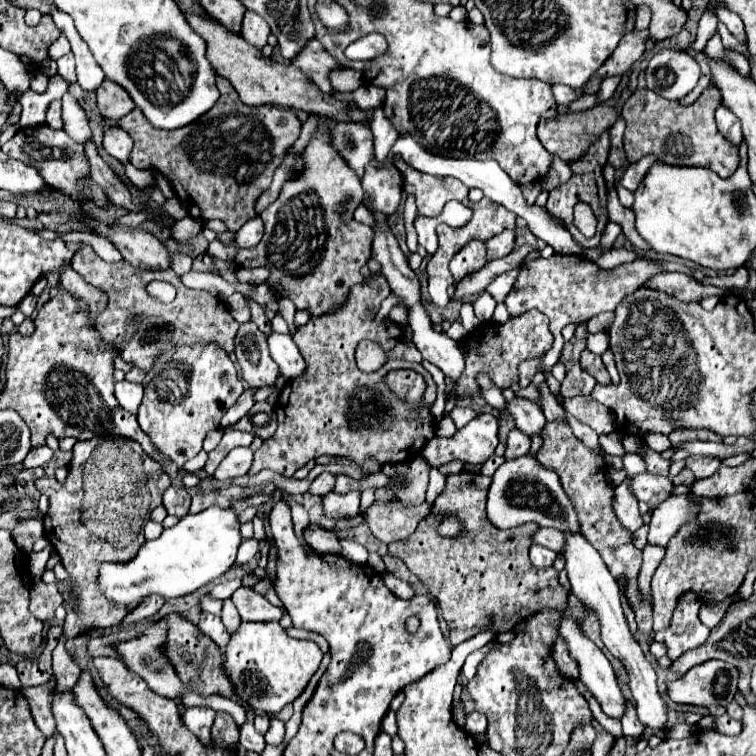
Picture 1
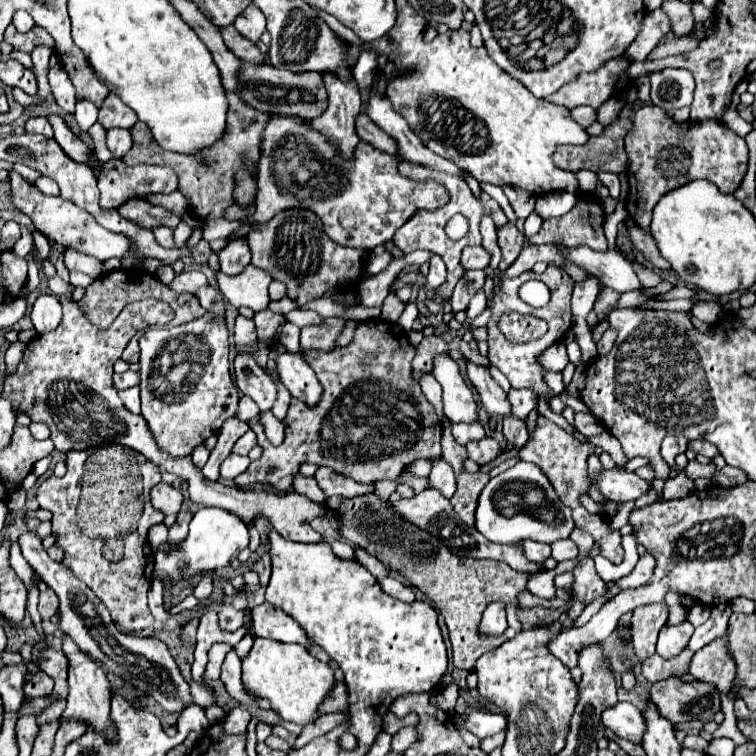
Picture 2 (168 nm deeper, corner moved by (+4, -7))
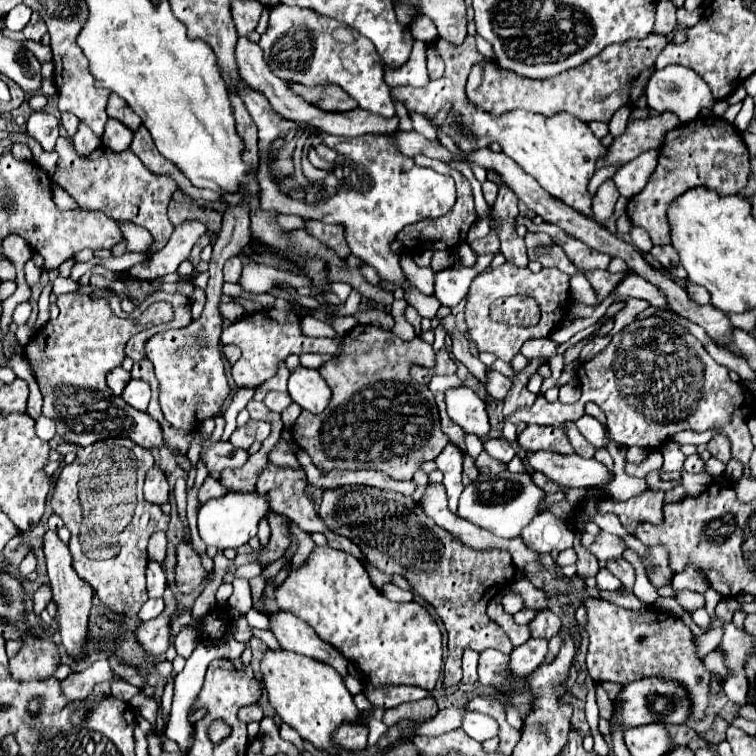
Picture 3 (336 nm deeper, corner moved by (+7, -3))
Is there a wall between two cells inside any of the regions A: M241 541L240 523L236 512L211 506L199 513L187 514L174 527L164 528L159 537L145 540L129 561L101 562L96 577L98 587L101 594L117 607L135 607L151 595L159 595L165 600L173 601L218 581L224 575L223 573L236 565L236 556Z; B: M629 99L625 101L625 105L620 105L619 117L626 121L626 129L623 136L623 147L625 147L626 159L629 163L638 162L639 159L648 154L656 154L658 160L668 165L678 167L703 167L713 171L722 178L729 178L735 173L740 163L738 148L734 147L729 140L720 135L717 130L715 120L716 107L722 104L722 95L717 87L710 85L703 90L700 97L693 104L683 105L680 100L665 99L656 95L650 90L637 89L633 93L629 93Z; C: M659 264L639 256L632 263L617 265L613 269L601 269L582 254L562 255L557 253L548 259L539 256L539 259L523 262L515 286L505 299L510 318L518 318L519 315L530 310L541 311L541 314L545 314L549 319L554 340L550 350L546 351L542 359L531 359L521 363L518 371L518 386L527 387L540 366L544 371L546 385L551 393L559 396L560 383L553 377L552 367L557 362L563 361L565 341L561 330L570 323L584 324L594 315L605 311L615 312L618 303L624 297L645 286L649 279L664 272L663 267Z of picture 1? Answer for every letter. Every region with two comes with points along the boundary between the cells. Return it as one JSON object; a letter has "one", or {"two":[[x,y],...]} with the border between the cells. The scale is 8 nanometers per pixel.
{"A":"one","B":"one","C":"one"}

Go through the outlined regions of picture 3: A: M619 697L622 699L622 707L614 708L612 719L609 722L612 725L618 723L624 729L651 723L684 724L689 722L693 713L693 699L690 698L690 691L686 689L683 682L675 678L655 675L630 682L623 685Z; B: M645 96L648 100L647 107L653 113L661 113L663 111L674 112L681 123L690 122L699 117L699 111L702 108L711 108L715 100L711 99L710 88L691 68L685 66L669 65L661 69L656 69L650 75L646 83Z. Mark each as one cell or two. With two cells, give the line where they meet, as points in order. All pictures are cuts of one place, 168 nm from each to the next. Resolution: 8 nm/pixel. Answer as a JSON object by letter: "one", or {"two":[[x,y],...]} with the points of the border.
{"A":"one","B":"one"}

